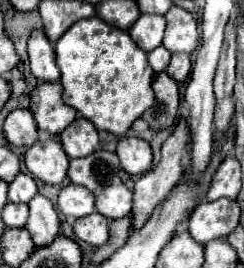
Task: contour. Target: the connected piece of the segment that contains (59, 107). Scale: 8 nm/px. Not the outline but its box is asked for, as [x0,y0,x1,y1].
[31,82,77,134]

